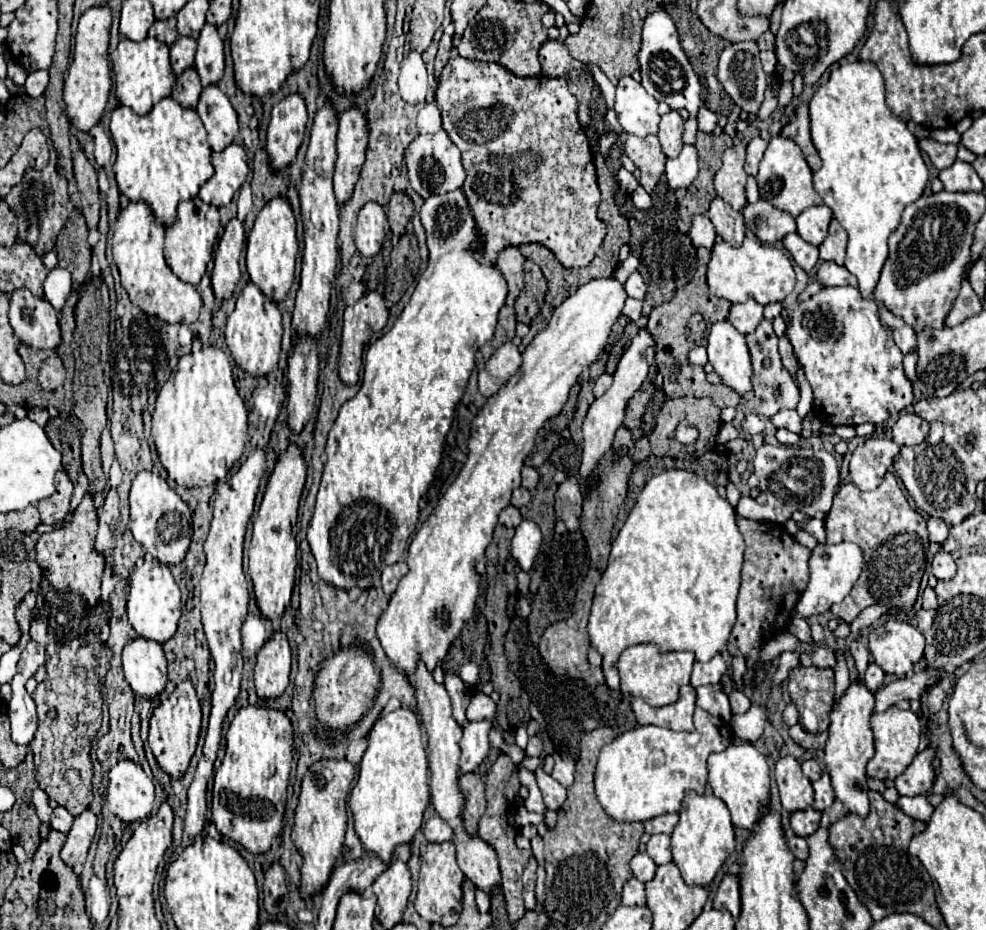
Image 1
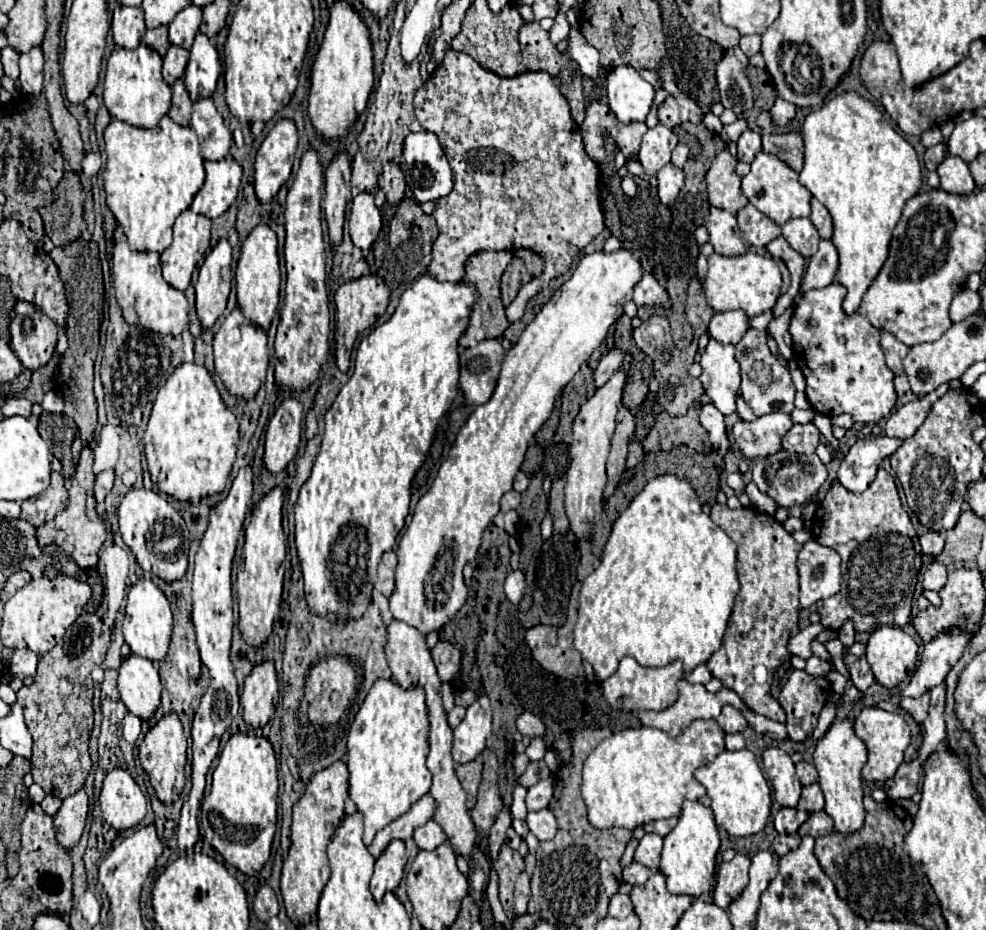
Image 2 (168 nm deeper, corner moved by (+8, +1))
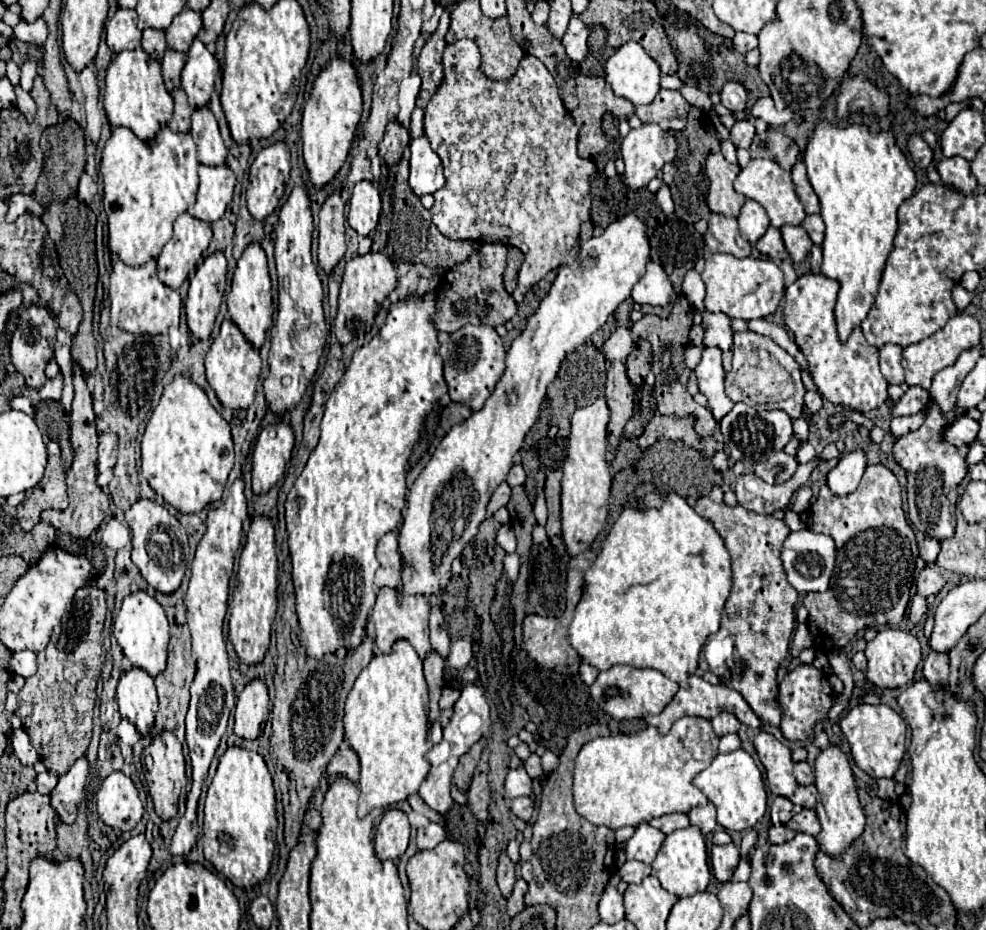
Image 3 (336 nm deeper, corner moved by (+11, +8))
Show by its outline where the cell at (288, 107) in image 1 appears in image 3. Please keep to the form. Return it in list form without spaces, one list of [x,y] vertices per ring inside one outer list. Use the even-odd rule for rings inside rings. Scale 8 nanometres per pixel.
[[[284,141],[262,147],[250,167],[250,185],[246,189],[248,211],[254,219],[268,217],[290,179],[290,149]]]

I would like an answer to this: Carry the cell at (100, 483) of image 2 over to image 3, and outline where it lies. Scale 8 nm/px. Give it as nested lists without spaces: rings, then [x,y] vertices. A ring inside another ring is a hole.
[[[114,433],[110,435],[100,435],[100,445],[98,445],[98,473],[104,473],[114,467],[118,455],[118,439]]]

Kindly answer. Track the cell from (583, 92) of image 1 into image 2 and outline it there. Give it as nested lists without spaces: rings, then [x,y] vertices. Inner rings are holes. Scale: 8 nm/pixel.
[[[525,22],[519,28],[519,44],[521,44],[521,56],[523,56],[523,64],[527,66],[527,70],[543,70],[549,72],[553,82],[559,86],[559,90],[563,92],[563,96],[569,100],[571,106],[571,116],[577,124],[583,122],[585,118],[585,100],[583,100],[583,90],[581,90],[581,82],[583,82],[583,74],[577,66],[577,62],[573,62],[571,58],[563,56],[555,44],[551,44],[549,40],[549,32],[545,32],[539,22]]]

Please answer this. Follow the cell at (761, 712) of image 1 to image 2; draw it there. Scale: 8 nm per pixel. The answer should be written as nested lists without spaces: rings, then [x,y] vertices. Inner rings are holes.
[[[727,734],[725,736],[725,748],[727,750],[743,750],[745,748],[743,734]]]

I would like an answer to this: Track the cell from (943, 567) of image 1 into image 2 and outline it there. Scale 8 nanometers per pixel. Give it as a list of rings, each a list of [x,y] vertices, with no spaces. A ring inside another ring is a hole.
[[[933,560],[929,564],[929,568],[925,570],[925,574],[923,574],[923,588],[939,592],[945,586],[945,582],[947,582],[947,570],[945,570],[945,566]]]

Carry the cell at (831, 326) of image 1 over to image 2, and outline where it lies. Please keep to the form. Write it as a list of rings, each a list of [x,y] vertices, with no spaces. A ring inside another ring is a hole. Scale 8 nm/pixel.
[[[833,282],[825,288],[807,290],[793,312],[789,332],[793,336],[797,358],[801,358],[799,366],[807,380],[807,398],[811,402],[811,408],[829,418],[839,414],[851,414],[855,422],[875,424],[881,418],[887,418],[897,402],[897,394],[893,388],[893,372],[883,362],[883,350],[879,346],[879,330],[873,328],[859,312],[851,316],[843,312],[841,304],[845,294],[847,290],[845,286],[839,286],[839,282]]]

